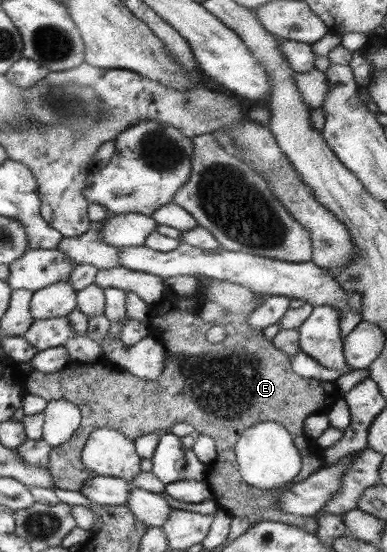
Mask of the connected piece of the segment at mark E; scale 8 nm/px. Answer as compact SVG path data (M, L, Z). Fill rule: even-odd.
M195 277L202 285L196 294L188 296L176 296L176 294L165 293L158 304L150 307L148 314L148 326L150 334L153 335L166 353L166 362L162 372L156 380L142 380L127 371L118 368L108 360L101 358L94 362L80 363L71 361L62 369L52 373L42 373L32 370L27 374L26 393L42 397L47 402L52 400L64 400L74 404L81 411L81 422L71 439L54 447L48 453L47 472L54 479L57 489L66 491L77 491L85 483L86 479L92 478L91 473L81 463L81 451L90 436L90 432L97 428L108 427L120 433L129 441L144 440L148 434L166 433L172 424L184 422L190 425L196 433L207 436L213 440L214 461L209 465L205 475L213 500L230 517L242 517L248 520L249 525L263 521L274 521L298 527L311 534L316 529L314 517L301 517L282 514L275 507L275 499L281 495L284 488L278 489L255 489L247 485L241 479L237 471L235 461L235 444L239 436L248 427L258 422L276 422L282 425L292 437L293 445L298 450L301 458L300 472L286 485L290 488L292 484L299 483L309 477L312 473L319 471L323 466L321 460L322 450L314 441L303 432L303 423L306 417L312 414L325 412L329 406L338 399L342 399L343 386L337 382L318 381L318 379L306 379L296 375L292 371L290 359L284 352L278 350L273 344L266 340L261 330L250 328L246 319L250 311L254 311L252 304L253 293L234 283L222 280L210 280L210 278ZM214 301L220 303L220 307L226 311L224 316L212 322L204 322L198 314L198 303ZM213 325L224 328L224 338L218 343L209 343L206 340L206 331Z

